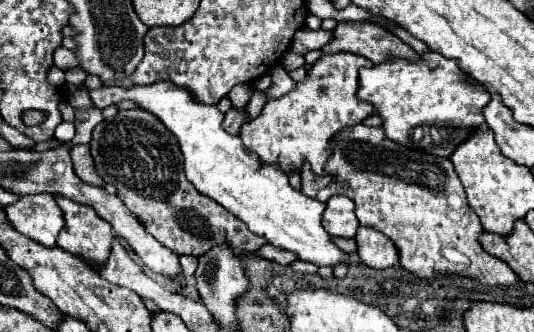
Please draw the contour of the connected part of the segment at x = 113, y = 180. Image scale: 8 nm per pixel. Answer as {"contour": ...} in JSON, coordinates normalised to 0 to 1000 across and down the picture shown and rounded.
{"contour":[[[268,328],[223,334],[215,358],[193,364],[174,389],[167,455],[189,539],[219,563],[219,593],[268,672],[275,702],[324,762],[376,774],[406,738],[429,738],[451,762],[478,762],[500,732],[466,696],[455,666],[444,666],[436,642],[418,630],[418,617],[361,569],[361,551],[343,515],[331,413],[287,340]]]}

